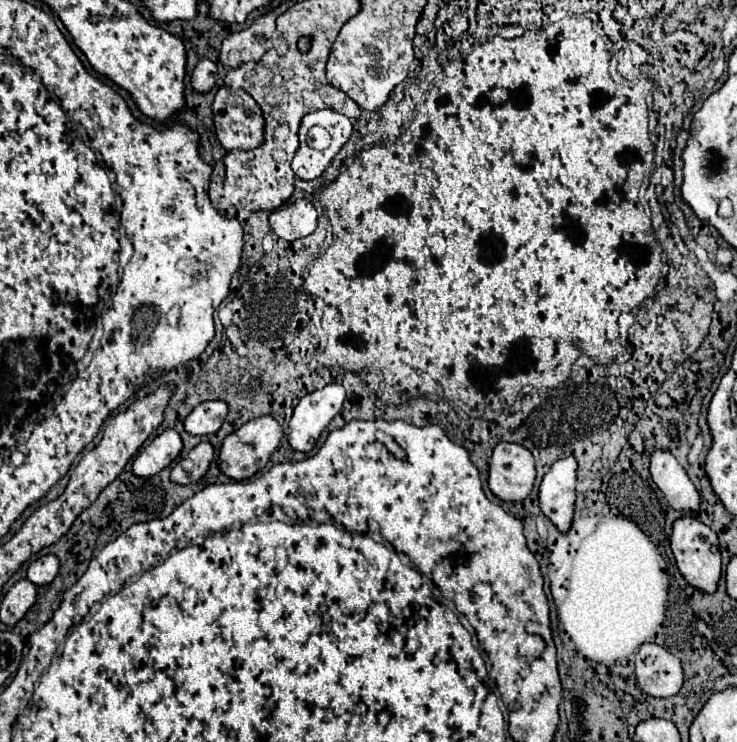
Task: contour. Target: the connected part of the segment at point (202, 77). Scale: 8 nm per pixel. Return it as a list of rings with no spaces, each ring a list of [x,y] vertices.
[[[209,58],[199,60],[199,64],[195,66],[193,74],[191,74],[191,86],[195,92],[207,92],[215,86],[217,82],[217,66],[215,62],[211,62]]]

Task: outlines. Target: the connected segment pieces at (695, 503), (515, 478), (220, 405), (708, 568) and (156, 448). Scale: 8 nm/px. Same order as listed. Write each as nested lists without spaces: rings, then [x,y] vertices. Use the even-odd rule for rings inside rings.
[[[653,450],[649,460],[649,472],[657,488],[667,498],[673,510],[695,512],[699,510],[699,492],[689,480],[685,468],[669,450]]]
[[[499,442],[489,460],[489,488],[503,502],[525,500],[535,482],[535,458],[519,444]]]
[[[211,400],[211,402],[201,402],[185,420],[185,430],[189,434],[205,436],[213,434],[221,428],[225,416],[227,416],[227,402],[223,400]]]
[[[683,516],[683,518],[675,520],[673,534],[669,540],[671,540],[673,556],[677,560],[677,568],[683,574],[683,578],[691,586],[695,586],[707,594],[715,592],[717,582],[721,578],[721,554],[719,554],[719,542],[717,542],[715,532],[711,528],[707,528],[701,520],[693,518],[693,516]]]
[[[165,430],[137,454],[133,462],[133,472],[141,478],[155,476],[163,468],[167,468],[181,454],[181,450],[181,436],[175,430]]]

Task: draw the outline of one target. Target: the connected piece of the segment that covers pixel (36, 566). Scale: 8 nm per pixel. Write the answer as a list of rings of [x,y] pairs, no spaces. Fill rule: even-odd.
[[[47,554],[47,556],[39,556],[35,562],[31,562],[31,566],[27,570],[27,578],[35,586],[45,586],[45,584],[53,582],[57,572],[59,572],[59,558],[55,554]]]

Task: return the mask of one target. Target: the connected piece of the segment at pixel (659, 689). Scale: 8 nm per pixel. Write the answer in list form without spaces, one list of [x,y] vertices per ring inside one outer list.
[[[643,644],[635,656],[639,688],[655,698],[669,698],[681,690],[683,668],[677,656],[657,644]]]

